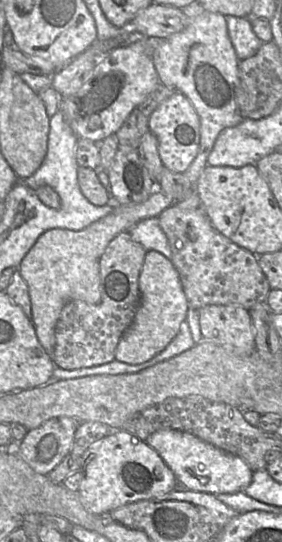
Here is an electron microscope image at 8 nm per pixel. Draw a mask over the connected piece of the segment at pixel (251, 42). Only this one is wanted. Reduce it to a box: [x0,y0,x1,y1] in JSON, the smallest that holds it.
[225,16,264,60]

